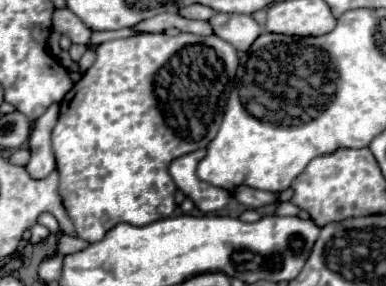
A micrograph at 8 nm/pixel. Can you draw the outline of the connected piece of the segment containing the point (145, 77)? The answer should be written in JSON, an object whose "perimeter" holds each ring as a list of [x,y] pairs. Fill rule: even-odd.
{"perimeter":[[[139,33],[127,39],[113,39],[113,41],[105,41],[101,45],[95,47],[97,53],[97,61],[89,67],[89,71],[73,85],[73,89],[65,95],[65,99],[61,101],[61,113],[59,113],[59,121],[53,129],[53,151],[57,157],[57,171],[59,171],[59,195],[63,199],[63,205],[69,213],[69,217],[75,221],[75,233],[77,237],[95,243],[99,239],[103,239],[105,231],[111,229],[117,223],[129,223],[135,227],[145,227],[157,219],[165,219],[169,215],[173,215],[175,211],[175,183],[169,177],[169,163],[175,157],[181,157],[185,153],[191,153],[195,149],[203,149],[209,145],[209,141],[217,135],[223,113],[225,113],[225,103],[227,97],[233,89],[233,81],[235,81],[235,71],[239,67],[239,57],[233,45],[225,43],[223,39],[217,39],[217,35],[209,35],[209,37],[201,37],[201,35],[191,35],[191,33],[179,33],[175,37],[165,35],[165,33]]]}

